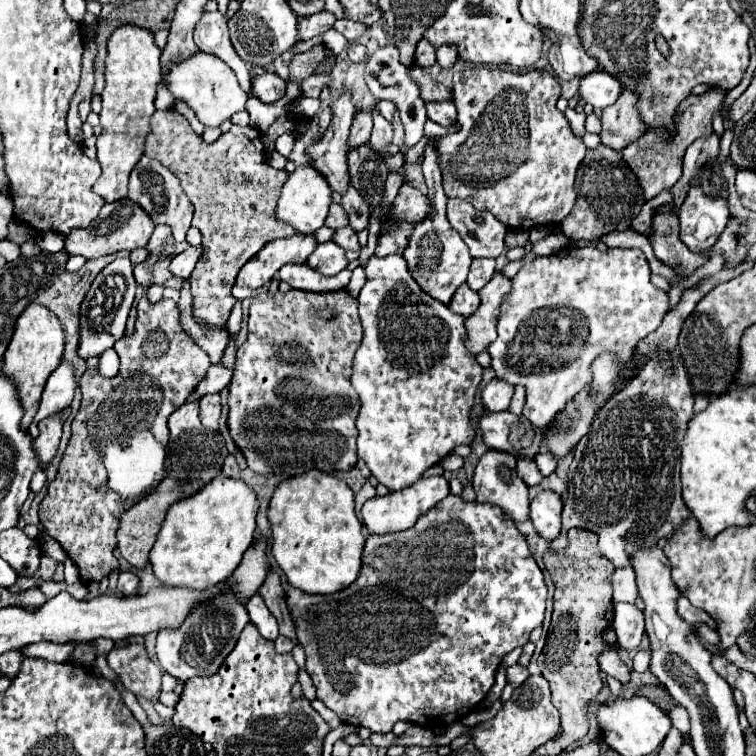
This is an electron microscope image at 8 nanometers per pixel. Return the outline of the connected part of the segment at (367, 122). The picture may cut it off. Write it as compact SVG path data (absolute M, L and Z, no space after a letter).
M360 110L360 112L354 116L354 122L352 122L352 128L350 128L348 150L366 144L368 138L370 138L370 132L372 132L372 112Z

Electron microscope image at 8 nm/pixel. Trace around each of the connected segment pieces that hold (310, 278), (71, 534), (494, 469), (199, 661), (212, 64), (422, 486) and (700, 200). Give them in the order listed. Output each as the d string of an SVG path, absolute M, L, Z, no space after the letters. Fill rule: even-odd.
M286 264L278 276L282 278L282 282L290 284L296 290L304 290L304 292L334 292L334 290L342 290L348 286L352 272L350 270L342 270L336 276L322 276L316 270L312 270L308 264Z
M142 298L134 334L120 338L114 350L120 358L118 376L104 378L90 370L80 380L82 404L72 420L72 436L58 476L40 504L44 530L60 542L68 558L78 566L84 584L100 582L112 570L118 570L114 548L120 516L144 498L152 486L156 488L166 474L166 446L158 440L154 422L158 418L158 434L168 432L168 416L190 398L194 386L210 368L204 350L178 326L174 300L150 304ZM134 460L142 464L140 472L128 470L128 462L136 464Z
M500 450L486 452L476 464L472 484L476 486L476 502L490 502L490 504L500 506L504 510L504 514L508 514L514 522L528 520L528 506L530 506L528 486L516 474L516 458L514 458L514 454L510 456L510 454L500 452Z
M222 594L202 606L196 606L178 630L160 630L156 642L156 656L160 666L174 678L188 680L192 676L212 676L218 672L226 656L234 650L240 632L250 622L246 606L232 594Z
M198 52L192 58L174 64L168 74L168 90L176 100L184 100L204 126L220 126L234 112L244 110L244 102L248 100L248 94L244 94L238 86L236 74L230 70L230 66L206 52Z
M444 476L420 478L418 482L414 482L414 486L408 486L400 492L392 492L384 498L380 498L380 496L370 498L362 506L362 522L364 522L364 526L368 528L370 534L400 532L400 530L406 530L408 526L412 526L418 520L418 516L422 516L426 510L430 510L436 502L440 502L448 494L450 494L450 486L448 486L448 480Z
M700 178L690 186L688 198L680 208L680 236L688 250L704 254L714 246L728 222L728 204L724 198L708 198L700 188Z

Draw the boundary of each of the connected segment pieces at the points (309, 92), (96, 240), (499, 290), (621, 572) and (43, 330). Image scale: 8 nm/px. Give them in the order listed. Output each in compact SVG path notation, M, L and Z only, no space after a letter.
M322 74L322 76L308 76L308 78L298 80L298 82L300 82L300 88L302 88L304 96L318 98L318 96L320 96L320 88L328 84L328 74Z
M124 198L122 202L114 202L114 204L104 204L104 208L100 210L100 216L82 230L72 230L66 236L66 250L68 254L80 254L84 258L100 258L100 256L108 256L108 254L116 254L116 252L132 252L136 248L144 248L146 242L150 240L150 234L154 230L152 220L146 216L146 212L130 202L128 198Z
M496 272L492 280L478 290L480 306L474 314L464 320L466 326L466 348L474 354L482 352L496 338L496 322L500 314L502 296L510 292L510 278Z
M632 566L616 568L612 576L612 588L614 588L614 602L632 602L632 604L636 602L638 586Z
M30 304L16 320L16 330L6 348L4 366L2 366L2 374L10 376L16 384L18 400L24 408L24 416L20 422L24 432L28 432L28 426L34 420L44 384L50 378L50 374L54 372L54 368L58 368L58 364L62 360L62 352L64 352L64 332L62 332L58 318L48 308L44 308L40 304Z

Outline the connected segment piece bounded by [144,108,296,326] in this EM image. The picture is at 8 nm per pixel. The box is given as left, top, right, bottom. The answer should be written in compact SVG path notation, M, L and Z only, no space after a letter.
M174 108L164 110L164 112L156 110L150 118L150 134L146 136L144 154L150 158L156 158L174 176L178 176L186 196L190 198L190 202L194 206L192 226L198 228L204 238L204 242L202 242L204 252L188 280L192 298L194 298L192 316L198 324L204 324L204 326L224 326L226 324L226 320L232 312L232 306L236 304L236 298L232 296L232 286L234 286L238 270L256 252L260 252L268 242L296 234L288 224L276 220L276 216L274 216L274 208L276 208L280 190L288 176L284 170L274 170L266 164L264 144L260 138L262 138L260 132L252 126L246 126L246 128L232 126L230 132L222 134L214 144L206 144L202 140L202 136L192 132L188 120L184 116L180 116Z

